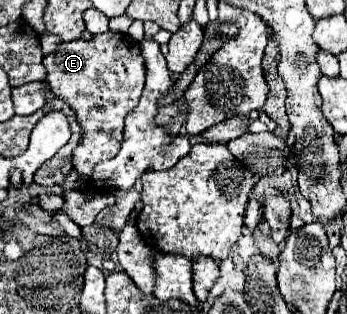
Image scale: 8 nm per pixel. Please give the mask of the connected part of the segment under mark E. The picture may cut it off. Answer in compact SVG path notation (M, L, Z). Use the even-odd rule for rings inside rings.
M113 32L97 34L89 42L83 38L61 42L53 54L43 58L43 66L47 68L47 84L51 86L51 92L69 104L77 116L83 136L73 150L73 168L79 176L89 178L95 164L109 160L119 152L125 118L137 108L143 94L145 64L139 42L129 34Z

